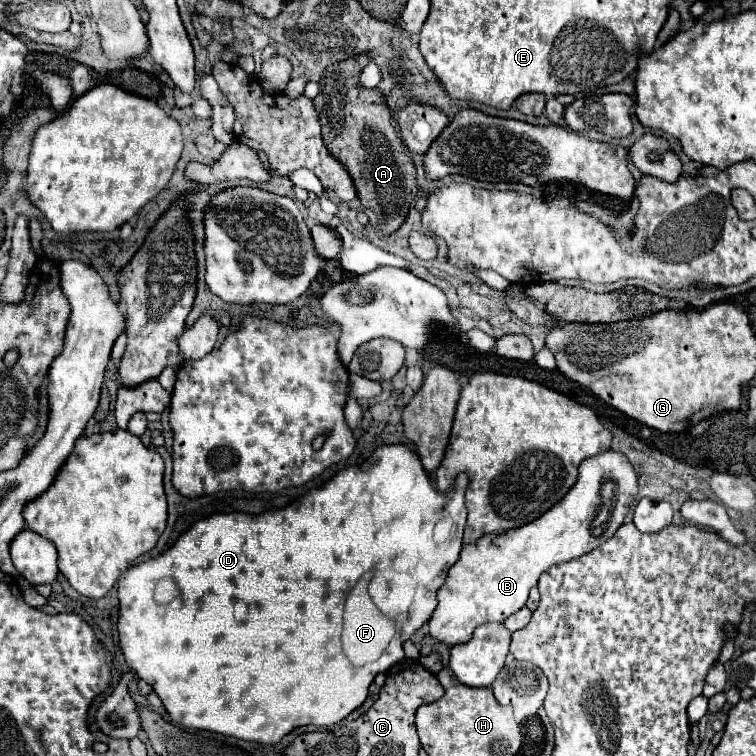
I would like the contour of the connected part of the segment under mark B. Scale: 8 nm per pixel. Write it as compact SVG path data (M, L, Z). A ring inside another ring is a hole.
M609 450L581 462L579 480L573 486L573 490L569 490L569 494L565 494L565 498L561 498L561 502L557 502L557 506L549 510L549 514L543 514L541 518L537 518L537 522L531 522L529 526L507 530L501 534L487 534L473 544L465 544L461 550L459 562L449 570L449 578L437 594L439 604L429 620L431 638L437 642L443 642L445 646L457 646L457 644L469 642L469 638L473 636L473 630L479 624L505 622L505 618L509 618L511 614L515 614L517 610L525 606L529 598L529 590L537 586L537 580L545 570L557 564L569 562L577 556L583 556L599 548L605 540L609 540L615 534L615 530L623 524L627 512L633 508L637 490L639 490L637 474L631 462L623 454ZM607 480L609 480L609 498L603 492Z

